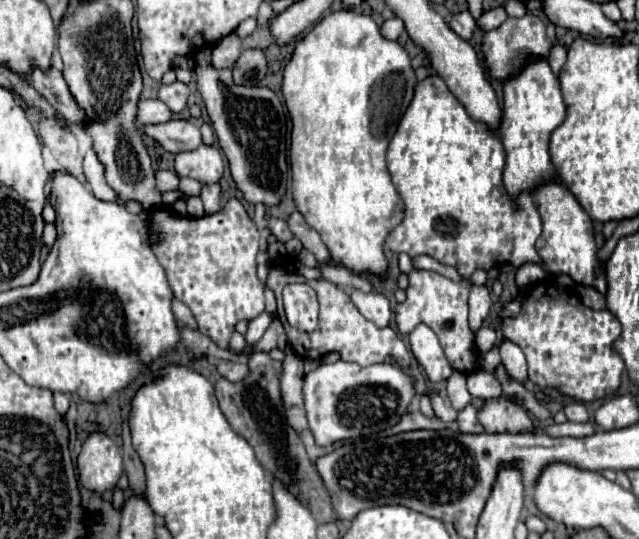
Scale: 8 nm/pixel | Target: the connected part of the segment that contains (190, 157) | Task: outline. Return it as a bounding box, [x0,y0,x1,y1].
[174,146,222,184]

